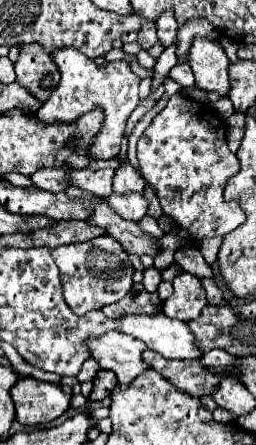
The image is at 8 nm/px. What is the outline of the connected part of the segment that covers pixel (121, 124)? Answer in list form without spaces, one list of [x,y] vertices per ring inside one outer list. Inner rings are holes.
[[[62,48],[52,54],[58,70],[60,70],[60,82],[52,96],[42,104],[42,108],[36,112],[38,120],[42,122],[64,122],[70,124],[78,120],[80,116],[92,112],[94,108],[104,110],[104,122],[100,132],[94,136],[92,144],[88,146],[88,156],[92,160],[110,160],[116,158],[120,152],[120,142],[124,136],[126,120],[138,106],[138,84],[140,78],[132,72],[128,60],[116,60],[106,64],[96,64],[92,58],[84,56],[82,52],[74,48]]]

